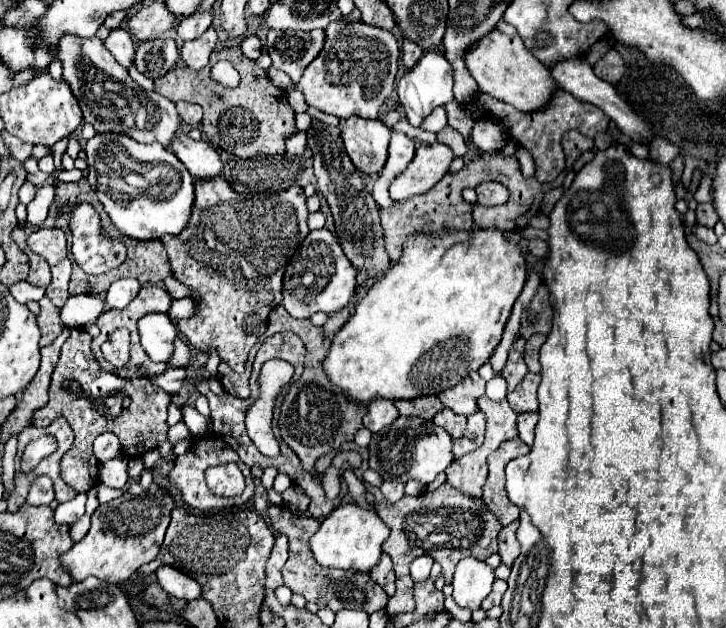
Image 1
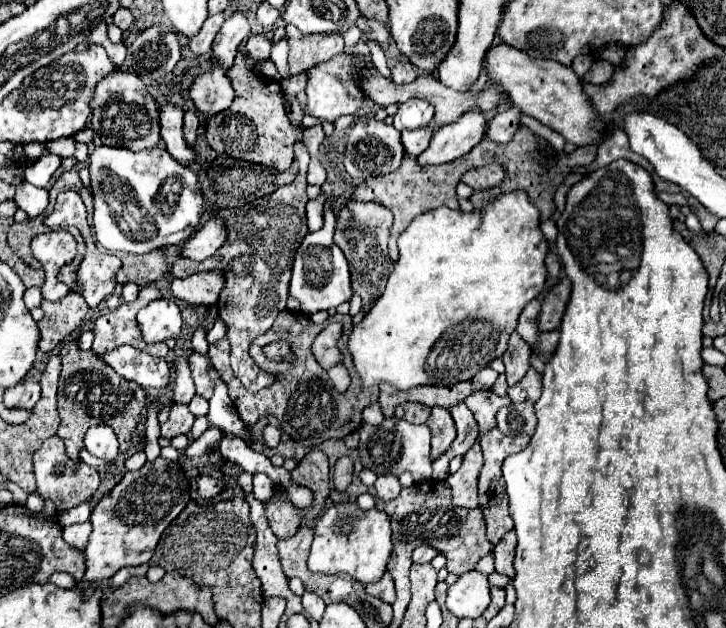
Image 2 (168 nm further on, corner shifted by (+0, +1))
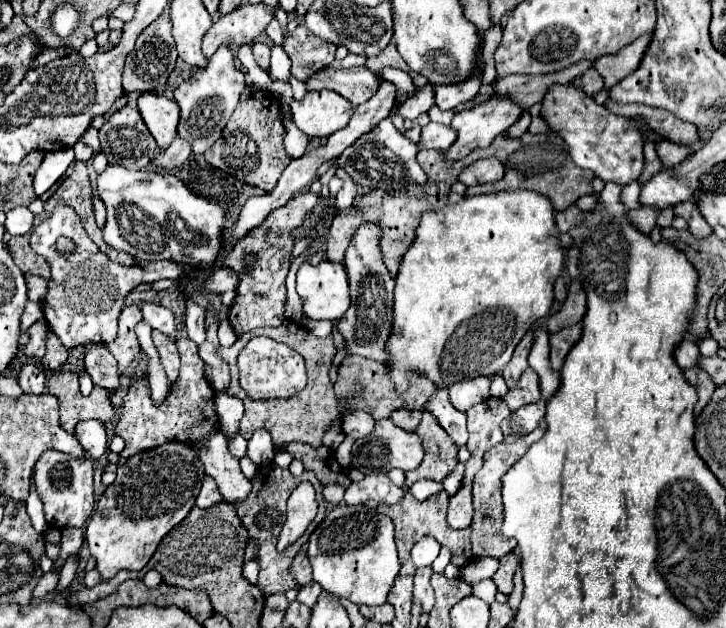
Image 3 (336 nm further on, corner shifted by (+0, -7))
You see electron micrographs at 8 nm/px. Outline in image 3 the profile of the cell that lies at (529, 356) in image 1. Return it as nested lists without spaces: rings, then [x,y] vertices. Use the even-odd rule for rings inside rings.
[[[581,324],[563,328],[561,332],[549,336],[549,344],[551,344],[551,368],[553,368],[555,372],[561,370],[567,352],[569,352],[571,346],[579,340],[579,336],[581,336]]]

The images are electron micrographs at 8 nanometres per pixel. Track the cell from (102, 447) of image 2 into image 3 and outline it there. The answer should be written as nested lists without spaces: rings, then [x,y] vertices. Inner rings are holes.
[[[85,420],[79,422],[75,428],[75,438],[87,450],[87,454],[95,460],[105,458],[109,452],[109,436],[105,426],[99,420]]]

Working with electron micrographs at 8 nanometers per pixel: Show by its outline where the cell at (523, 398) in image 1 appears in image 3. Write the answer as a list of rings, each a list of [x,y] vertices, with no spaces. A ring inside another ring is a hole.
[[[527,368],[527,370],[521,374],[517,386],[511,388],[511,390],[507,392],[507,396],[503,398],[503,402],[505,402],[511,410],[517,410],[517,408],[521,408],[521,406],[525,406],[525,404],[539,402],[539,400],[541,400],[539,376],[537,376],[531,368]]]

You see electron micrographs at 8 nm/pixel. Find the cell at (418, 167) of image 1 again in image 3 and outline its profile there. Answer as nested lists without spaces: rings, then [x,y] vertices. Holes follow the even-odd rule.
[[[489,100],[453,116],[451,128],[457,132],[455,142],[447,148],[447,160],[465,158],[475,148],[487,148],[499,134],[519,118],[523,110],[511,100]]]

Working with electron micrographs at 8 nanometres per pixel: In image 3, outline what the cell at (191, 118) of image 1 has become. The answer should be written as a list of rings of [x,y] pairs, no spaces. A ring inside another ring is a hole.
[[[175,138],[175,142],[167,150],[161,150],[153,162],[165,170],[171,170],[181,166],[189,156],[191,156],[191,144],[183,138]]]

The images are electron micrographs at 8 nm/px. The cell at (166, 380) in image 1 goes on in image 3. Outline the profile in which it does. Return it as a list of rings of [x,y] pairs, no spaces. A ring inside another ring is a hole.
[[[93,348],[85,352],[85,370],[97,386],[103,386],[107,390],[121,386],[123,374],[117,370],[115,358],[107,348]]]

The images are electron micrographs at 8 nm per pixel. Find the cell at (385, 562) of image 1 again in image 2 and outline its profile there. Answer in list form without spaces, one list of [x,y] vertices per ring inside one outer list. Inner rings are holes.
[[[389,572],[385,574],[383,580],[379,580],[379,582],[375,582],[375,584],[367,584],[367,586],[365,586],[365,592],[367,592],[369,596],[381,598],[381,600],[387,602],[387,604],[393,604],[393,602],[395,602],[395,586],[393,586],[393,582],[391,582]]]

